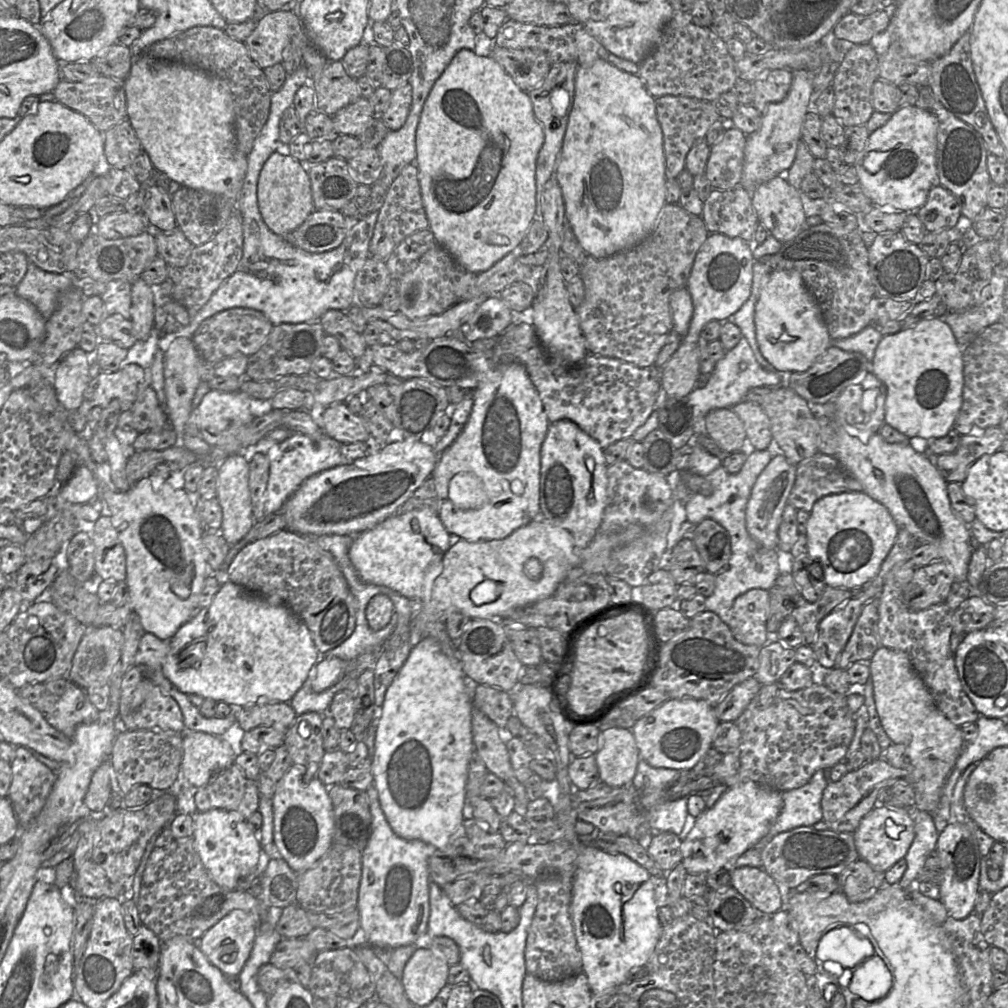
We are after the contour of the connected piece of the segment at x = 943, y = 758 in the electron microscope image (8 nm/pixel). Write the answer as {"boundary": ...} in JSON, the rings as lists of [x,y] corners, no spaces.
{"boundary":[[[881,646],[869,661],[869,668],[881,725],[892,743],[905,745],[908,762],[912,765],[913,807],[934,814],[945,780],[966,743],[960,727],[938,709],[905,652]]]}

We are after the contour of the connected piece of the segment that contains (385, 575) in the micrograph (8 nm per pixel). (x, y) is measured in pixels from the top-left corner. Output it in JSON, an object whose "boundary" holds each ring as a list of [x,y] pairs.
{"boundary":[[[417,509],[394,514],[375,527],[355,535],[348,555],[363,582],[388,587],[408,599],[419,602],[427,570],[431,565],[442,562],[443,555],[451,547],[449,540],[450,533],[433,510]]]}

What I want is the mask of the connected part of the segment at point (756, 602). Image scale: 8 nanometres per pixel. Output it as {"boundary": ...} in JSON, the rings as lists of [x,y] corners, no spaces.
{"boundary":[[[750,589],[735,599],[728,626],[739,642],[762,648],[768,642],[766,624],[769,613],[768,590]]]}

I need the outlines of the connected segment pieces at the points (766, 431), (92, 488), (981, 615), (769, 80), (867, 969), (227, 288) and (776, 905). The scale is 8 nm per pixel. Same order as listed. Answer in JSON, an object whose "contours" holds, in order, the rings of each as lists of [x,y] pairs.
{"contours":[[[[742,401],[732,410],[743,422],[748,443],[755,450],[768,450],[772,434],[769,419],[762,407],[754,402]]],[[[79,464],[69,479],[57,486],[56,495],[71,503],[89,503],[98,493],[94,472],[86,465]]],[[[969,596],[953,611],[952,631],[966,636],[992,624],[995,605],[978,596]]],[[[775,69],[766,72],[752,82],[753,106],[762,114],[769,103],[781,102],[790,91],[793,71]]],[[[872,955],[852,972],[849,989],[866,1001],[884,998],[892,988],[892,973],[883,959]]],[[[302,64],[293,74],[287,75],[283,86],[278,91],[272,93],[268,119],[247,156],[247,171],[235,209],[240,213],[243,225],[243,255],[240,269],[221,284],[187,325],[173,332],[162,330],[159,343],[166,333],[192,338],[204,320],[231,308],[240,307],[260,311],[273,326],[276,326],[283,323],[319,322],[326,311],[336,309],[346,314],[354,304],[355,277],[370,256],[369,245],[378,218],[378,210],[373,211],[355,225],[349,225],[341,245],[322,253],[310,253],[292,246],[284,237],[274,234],[267,227],[259,211],[257,184],[260,172],[269,157],[282,149],[279,139],[280,120],[283,113],[293,106],[296,92],[308,82],[308,70]]],[[[738,867],[730,871],[730,877],[731,886],[761,913],[772,915],[783,908],[778,885],[763,869]]]]}

